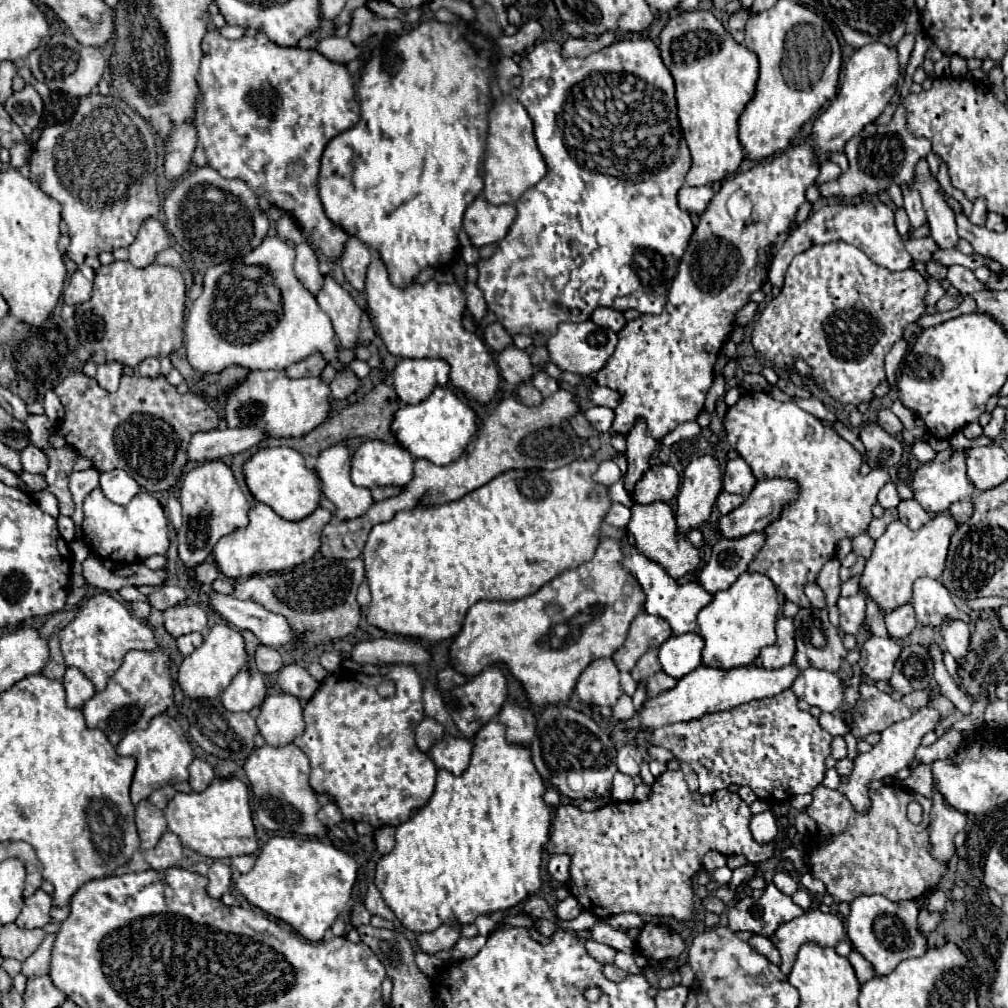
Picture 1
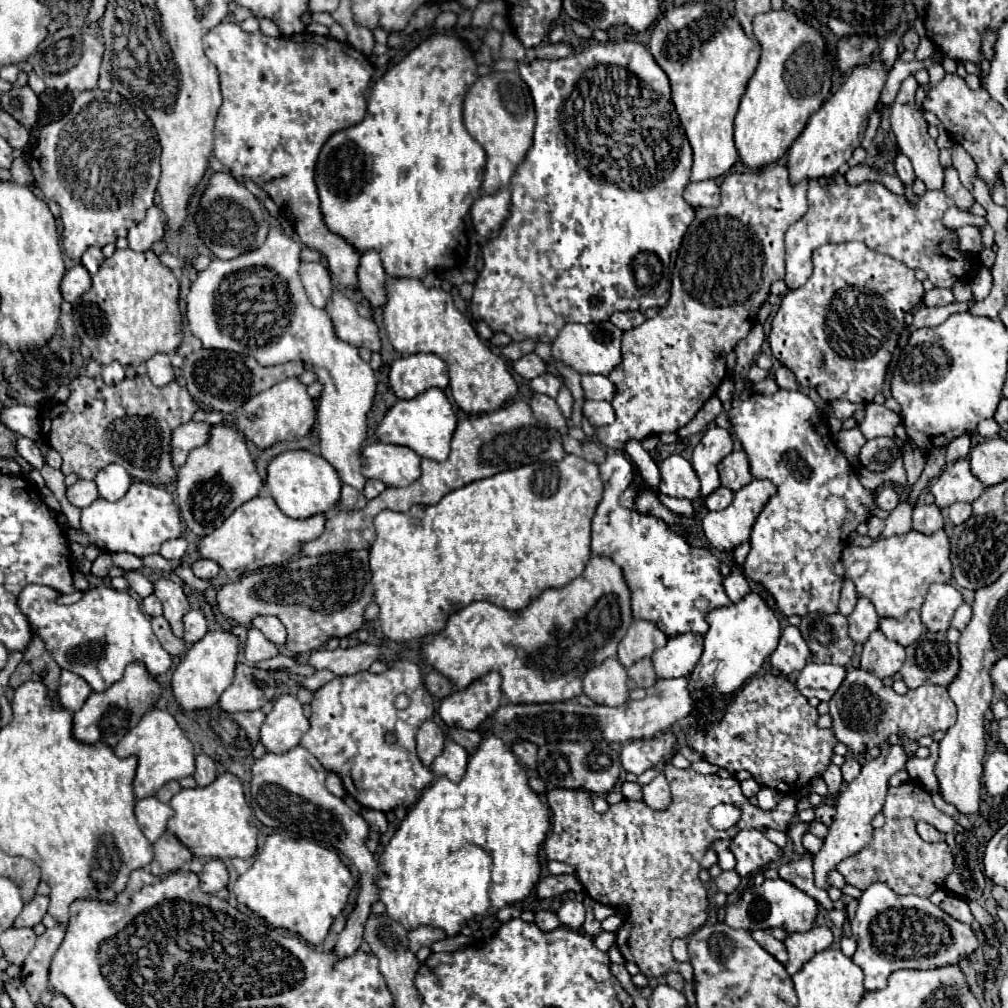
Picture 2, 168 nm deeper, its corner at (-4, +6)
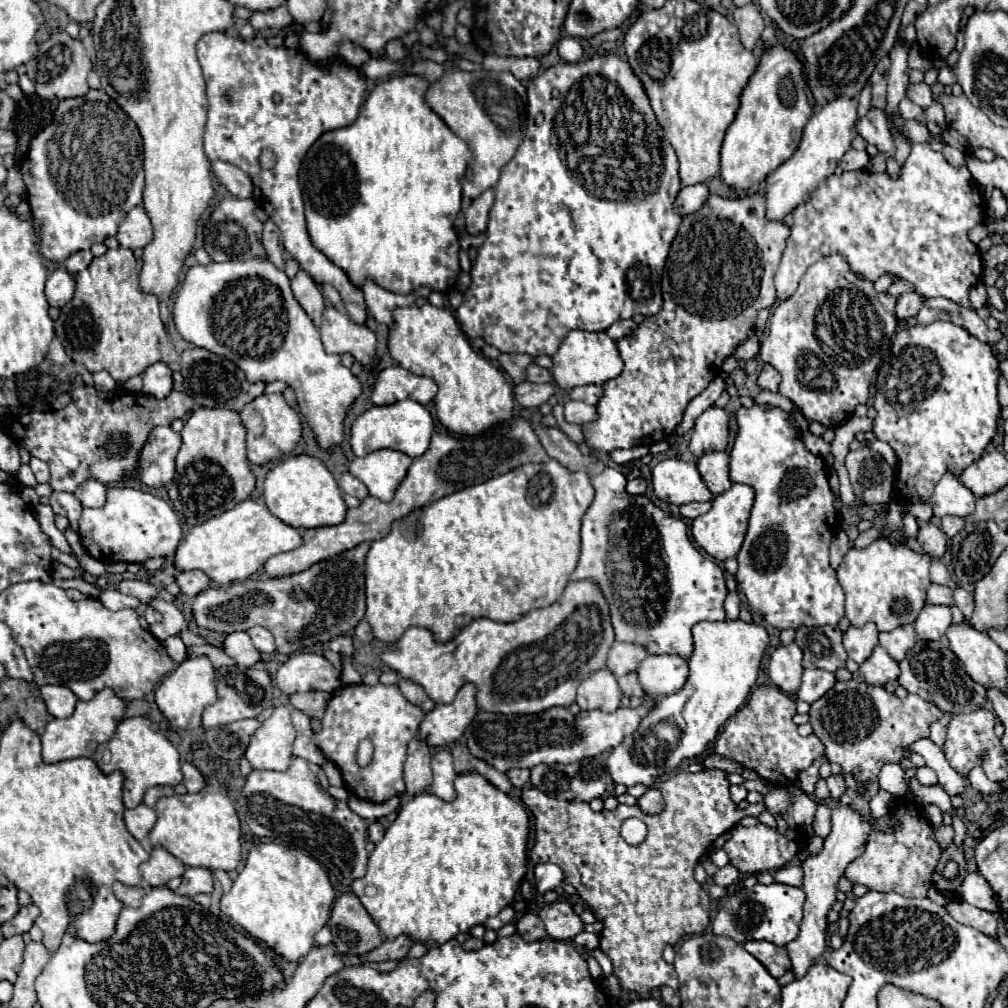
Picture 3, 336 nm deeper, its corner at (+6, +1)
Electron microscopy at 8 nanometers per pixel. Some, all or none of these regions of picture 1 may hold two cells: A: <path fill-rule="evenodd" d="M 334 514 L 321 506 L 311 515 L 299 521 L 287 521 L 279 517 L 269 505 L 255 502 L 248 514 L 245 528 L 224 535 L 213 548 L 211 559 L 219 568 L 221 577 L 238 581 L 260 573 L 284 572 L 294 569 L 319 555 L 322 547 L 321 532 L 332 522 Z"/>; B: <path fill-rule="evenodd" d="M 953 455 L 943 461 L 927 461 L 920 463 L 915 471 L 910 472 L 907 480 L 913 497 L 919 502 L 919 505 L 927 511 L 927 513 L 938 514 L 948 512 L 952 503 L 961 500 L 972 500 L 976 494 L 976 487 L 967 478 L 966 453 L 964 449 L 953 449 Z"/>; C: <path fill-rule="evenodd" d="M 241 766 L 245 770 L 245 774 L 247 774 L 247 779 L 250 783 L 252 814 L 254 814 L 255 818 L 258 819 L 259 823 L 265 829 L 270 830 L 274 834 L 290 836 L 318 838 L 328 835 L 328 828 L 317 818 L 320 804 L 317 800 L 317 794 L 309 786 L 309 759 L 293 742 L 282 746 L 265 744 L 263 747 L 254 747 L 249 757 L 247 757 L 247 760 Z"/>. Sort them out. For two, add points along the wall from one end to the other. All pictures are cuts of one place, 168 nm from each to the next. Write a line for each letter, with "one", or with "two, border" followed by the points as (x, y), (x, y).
A: one
B: one
C: one

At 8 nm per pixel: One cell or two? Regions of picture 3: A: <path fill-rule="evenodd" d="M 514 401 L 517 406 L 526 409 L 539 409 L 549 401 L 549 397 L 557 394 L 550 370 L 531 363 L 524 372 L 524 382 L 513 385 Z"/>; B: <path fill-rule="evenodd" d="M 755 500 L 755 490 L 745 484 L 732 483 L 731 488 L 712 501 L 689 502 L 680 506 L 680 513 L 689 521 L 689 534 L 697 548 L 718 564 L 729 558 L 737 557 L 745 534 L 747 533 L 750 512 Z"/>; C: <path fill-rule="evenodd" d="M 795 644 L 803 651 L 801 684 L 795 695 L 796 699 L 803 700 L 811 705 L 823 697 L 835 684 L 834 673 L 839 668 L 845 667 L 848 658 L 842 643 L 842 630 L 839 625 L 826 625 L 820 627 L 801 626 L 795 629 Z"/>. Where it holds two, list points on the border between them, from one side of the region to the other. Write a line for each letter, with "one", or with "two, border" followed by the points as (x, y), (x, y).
A: two, border (524, 381), (539, 383), (553, 383)
B: two, border (712, 501), (710, 508), (706, 512), (697, 515), (691, 522)
C: two, border (804, 669), (821, 668), (833, 673)

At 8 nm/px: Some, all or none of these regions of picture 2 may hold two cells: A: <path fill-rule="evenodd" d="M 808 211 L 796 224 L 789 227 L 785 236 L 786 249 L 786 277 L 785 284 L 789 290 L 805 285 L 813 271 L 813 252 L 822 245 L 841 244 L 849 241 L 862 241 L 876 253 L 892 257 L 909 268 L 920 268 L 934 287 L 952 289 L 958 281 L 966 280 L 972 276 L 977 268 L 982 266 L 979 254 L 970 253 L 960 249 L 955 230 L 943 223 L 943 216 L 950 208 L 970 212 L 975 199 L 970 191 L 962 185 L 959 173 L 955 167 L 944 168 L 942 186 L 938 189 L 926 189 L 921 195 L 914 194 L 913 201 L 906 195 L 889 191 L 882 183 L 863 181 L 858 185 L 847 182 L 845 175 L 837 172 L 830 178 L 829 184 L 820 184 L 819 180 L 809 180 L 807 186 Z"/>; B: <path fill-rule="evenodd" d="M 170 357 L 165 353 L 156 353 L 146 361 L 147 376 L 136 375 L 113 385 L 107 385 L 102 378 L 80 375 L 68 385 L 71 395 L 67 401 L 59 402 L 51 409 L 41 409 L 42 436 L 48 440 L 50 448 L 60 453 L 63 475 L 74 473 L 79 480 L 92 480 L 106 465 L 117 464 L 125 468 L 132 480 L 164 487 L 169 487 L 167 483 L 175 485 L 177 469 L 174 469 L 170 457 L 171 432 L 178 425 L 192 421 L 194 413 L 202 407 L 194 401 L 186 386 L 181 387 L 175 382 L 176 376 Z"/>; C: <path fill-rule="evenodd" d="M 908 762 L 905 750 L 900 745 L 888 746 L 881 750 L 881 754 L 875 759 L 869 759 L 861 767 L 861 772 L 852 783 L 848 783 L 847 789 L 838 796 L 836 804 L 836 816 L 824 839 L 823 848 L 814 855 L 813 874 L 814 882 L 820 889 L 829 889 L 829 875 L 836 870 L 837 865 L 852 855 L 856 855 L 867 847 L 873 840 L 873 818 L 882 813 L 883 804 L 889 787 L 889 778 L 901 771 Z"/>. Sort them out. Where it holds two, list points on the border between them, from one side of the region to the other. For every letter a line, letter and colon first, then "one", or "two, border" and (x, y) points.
A: one
B: two, border (147, 375), (156, 386), (163, 386), (172, 380), (174, 381)
C: one

